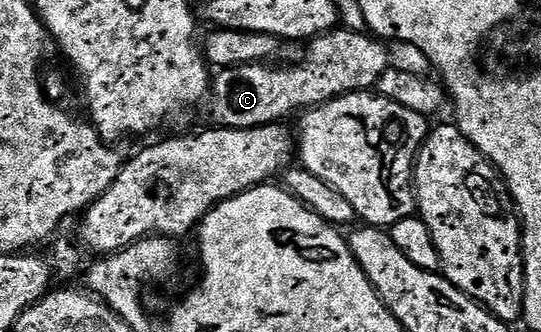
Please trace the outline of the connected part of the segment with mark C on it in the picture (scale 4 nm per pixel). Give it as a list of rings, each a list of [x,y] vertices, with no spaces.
[[[335,28],[330,33],[310,39],[306,46],[307,55],[296,66],[271,66],[275,64],[264,64],[260,61],[220,69],[216,73],[219,75],[216,78],[214,75],[209,86],[211,114],[219,121],[216,123],[220,127],[233,130],[252,130],[255,126],[269,126],[280,120],[287,120],[283,118],[289,117],[290,114],[298,115],[300,112],[321,106],[324,102],[340,98],[342,94],[374,87],[378,78],[389,68],[388,47],[382,41],[372,40],[366,33]]]

